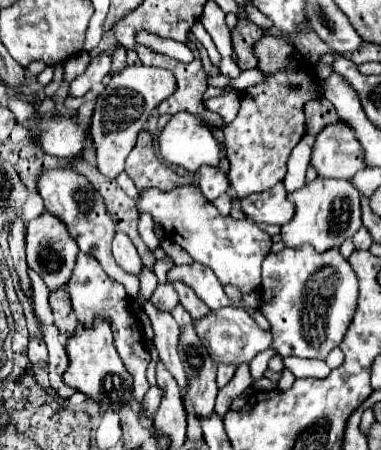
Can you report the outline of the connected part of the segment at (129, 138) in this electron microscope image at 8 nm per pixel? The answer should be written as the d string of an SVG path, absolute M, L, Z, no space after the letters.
M131 65L125 67L121 73L111 77L111 83L105 89L105 95L97 99L97 107L91 119L91 135L97 149L97 167L99 171L115 179L125 169L125 159L135 147L137 133L145 127L151 111L175 91L175 79L171 71L145 67L145 65Z

